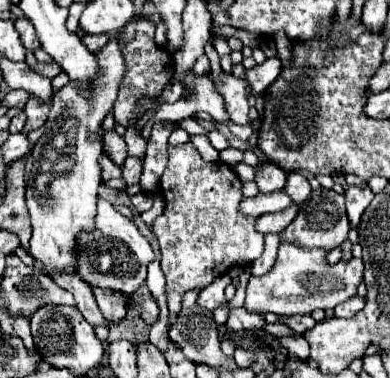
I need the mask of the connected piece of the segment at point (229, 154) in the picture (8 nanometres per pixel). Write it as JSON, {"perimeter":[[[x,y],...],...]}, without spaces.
{"perimeter":[[[228,147],[228,149],[220,151],[220,161],[224,161],[224,163],[230,163],[230,165],[232,165],[232,163],[234,163],[234,165],[238,165],[238,163],[242,161],[242,151]]]}

